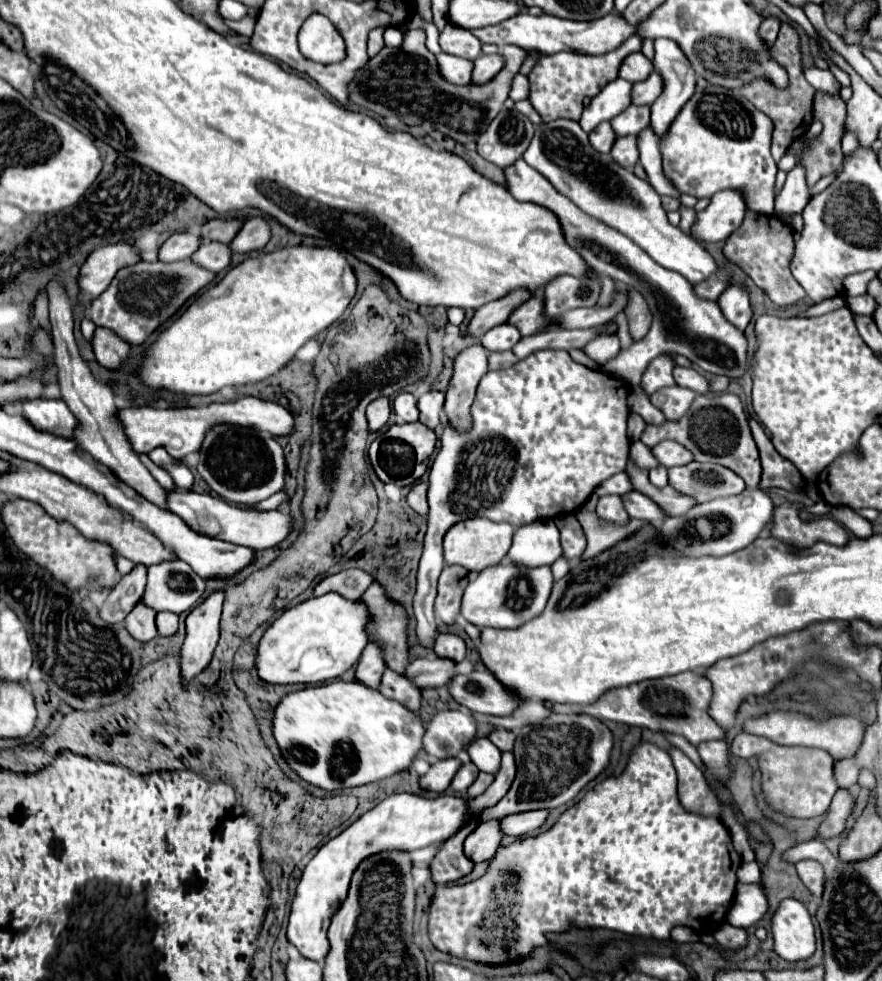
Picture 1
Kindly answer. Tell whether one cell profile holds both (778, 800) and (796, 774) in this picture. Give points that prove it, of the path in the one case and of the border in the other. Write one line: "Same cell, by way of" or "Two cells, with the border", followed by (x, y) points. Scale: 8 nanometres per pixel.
Same cell, by way of (788, 789)

